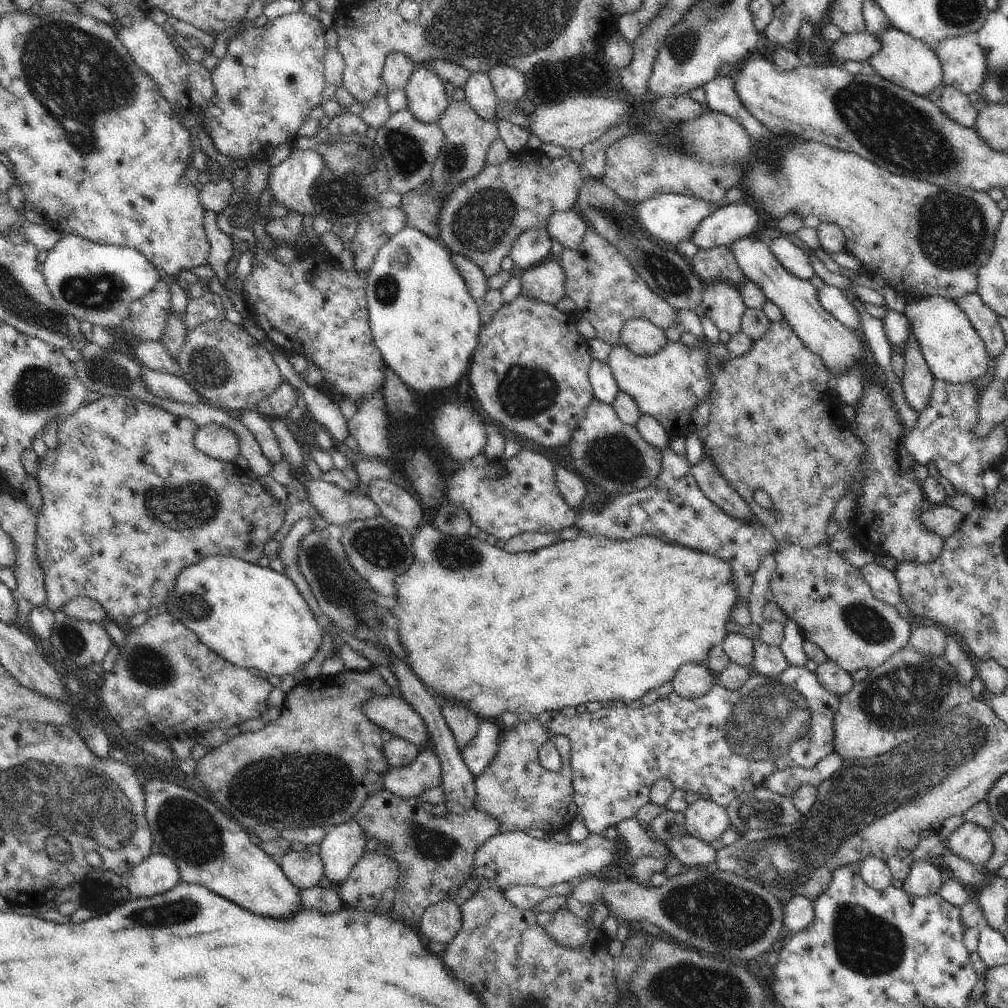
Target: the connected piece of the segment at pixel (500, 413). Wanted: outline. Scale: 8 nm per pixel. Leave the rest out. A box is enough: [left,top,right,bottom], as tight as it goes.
[468,292,594,450]

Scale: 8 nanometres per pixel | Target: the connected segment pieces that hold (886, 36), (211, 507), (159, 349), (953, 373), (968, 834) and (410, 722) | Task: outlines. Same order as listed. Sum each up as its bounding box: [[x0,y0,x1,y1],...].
[[867,26,944,97],[35,397,288,622],[134,341,180,375],[903,295,992,384],[946,821,993,869],[362,695,430,748]]

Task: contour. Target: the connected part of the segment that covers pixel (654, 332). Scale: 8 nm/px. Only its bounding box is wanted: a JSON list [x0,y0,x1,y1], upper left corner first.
[618,319,665,355]

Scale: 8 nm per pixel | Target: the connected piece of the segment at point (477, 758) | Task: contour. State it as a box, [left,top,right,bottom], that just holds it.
[461,720,502,777]

